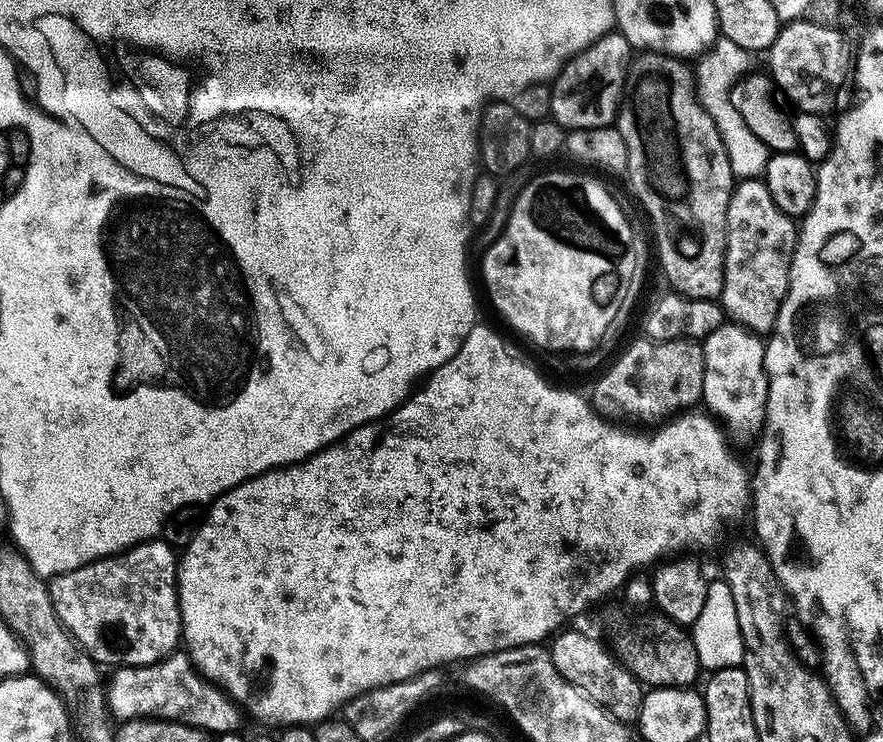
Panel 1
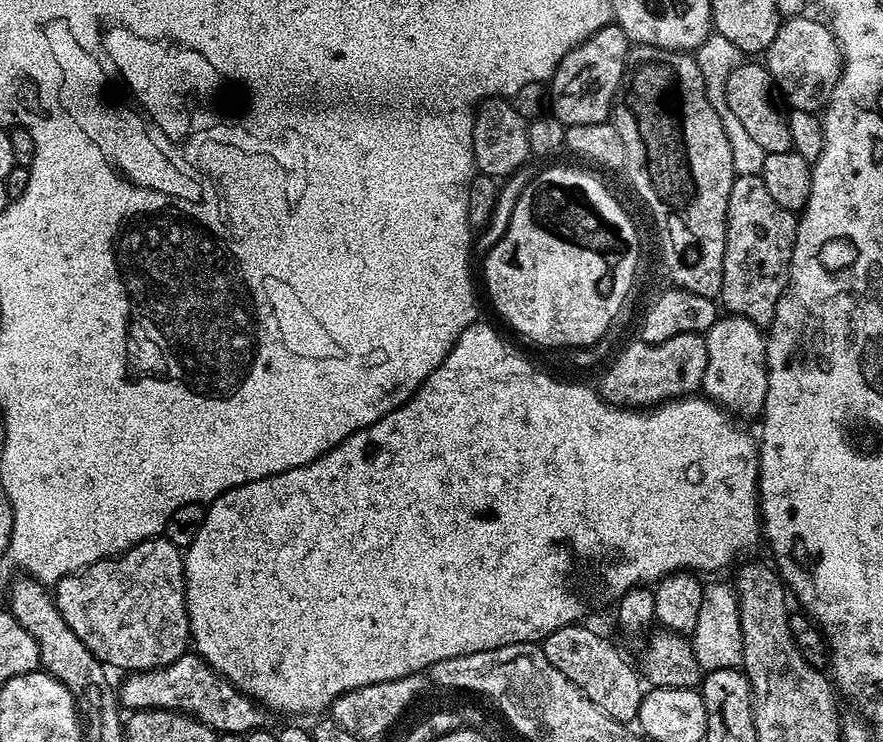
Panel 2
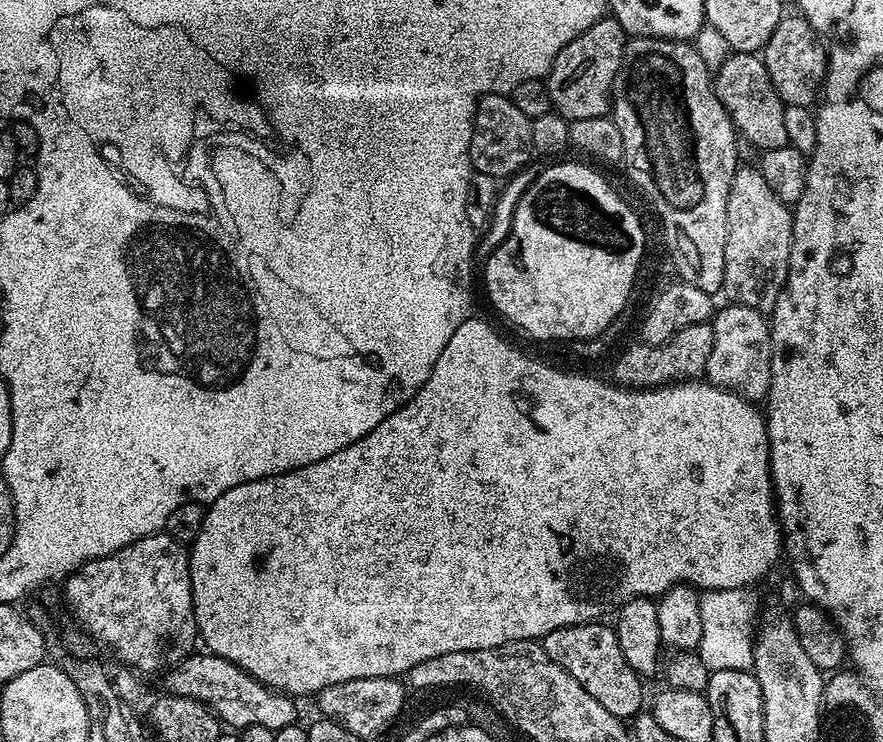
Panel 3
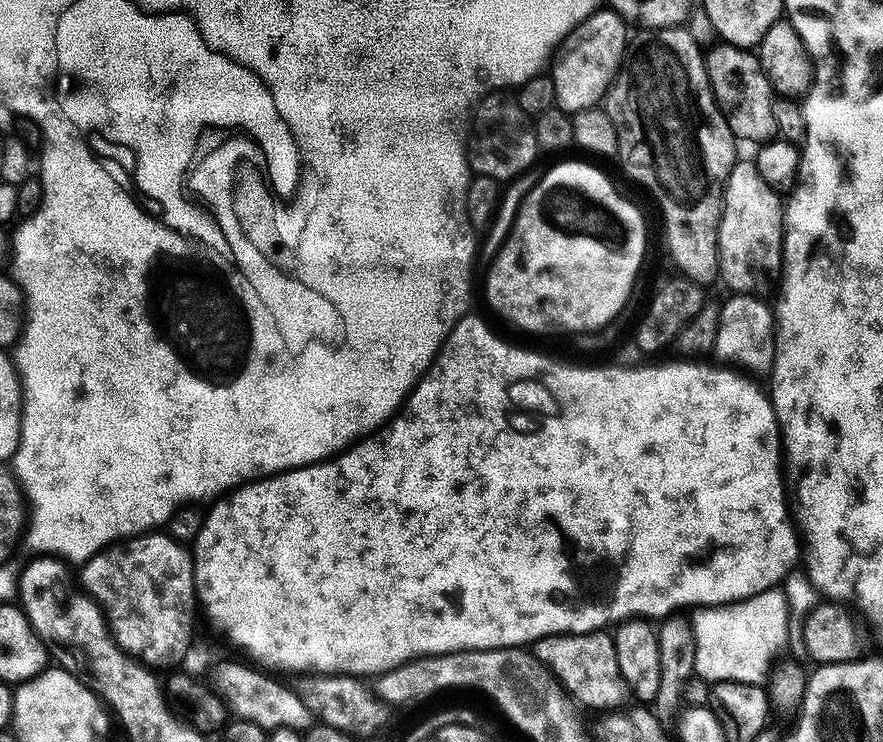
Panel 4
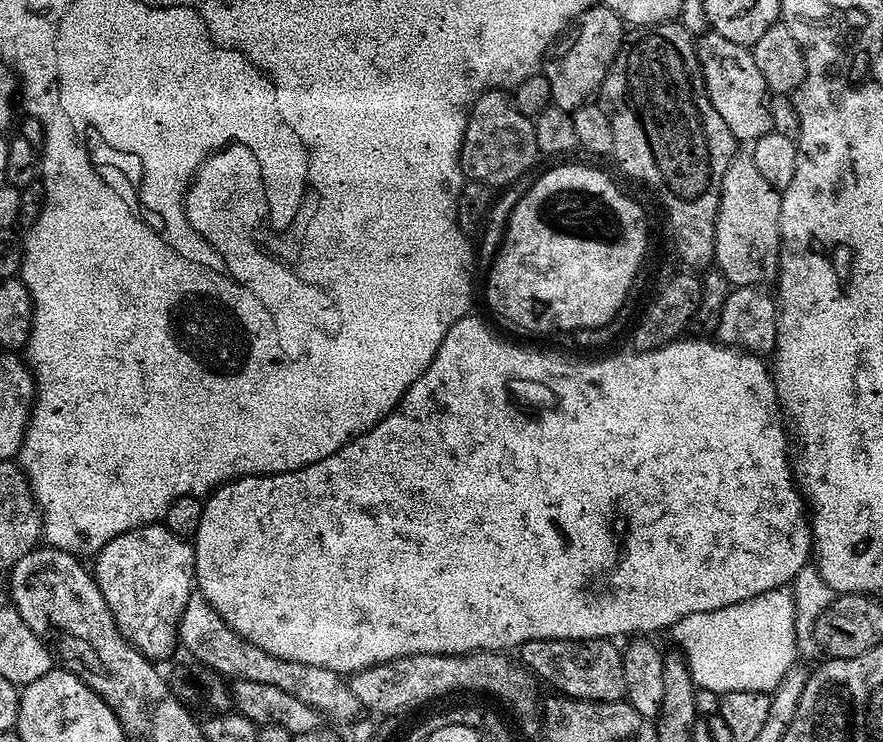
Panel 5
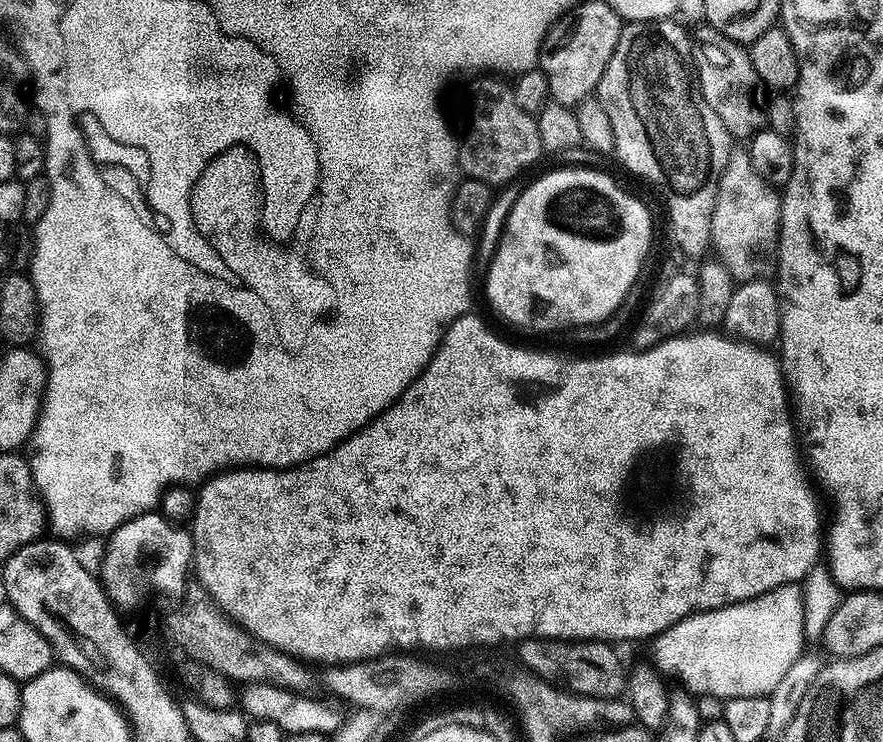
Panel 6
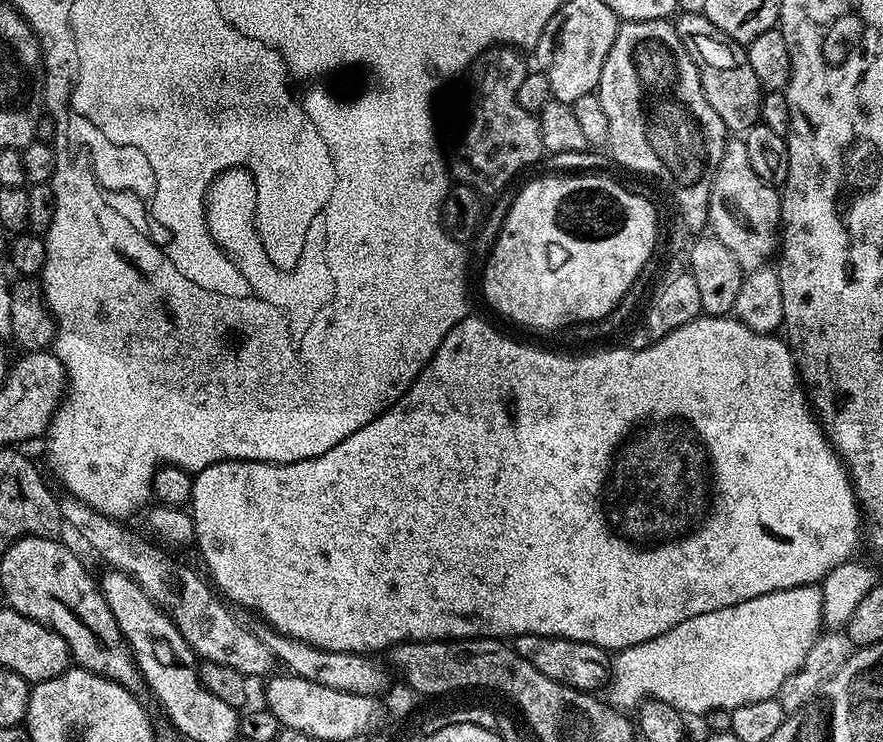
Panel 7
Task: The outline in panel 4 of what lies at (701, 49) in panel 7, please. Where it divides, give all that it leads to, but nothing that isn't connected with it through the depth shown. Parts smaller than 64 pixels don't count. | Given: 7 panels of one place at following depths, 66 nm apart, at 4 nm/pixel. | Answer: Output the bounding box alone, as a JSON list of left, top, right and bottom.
[706,42,778,146]

